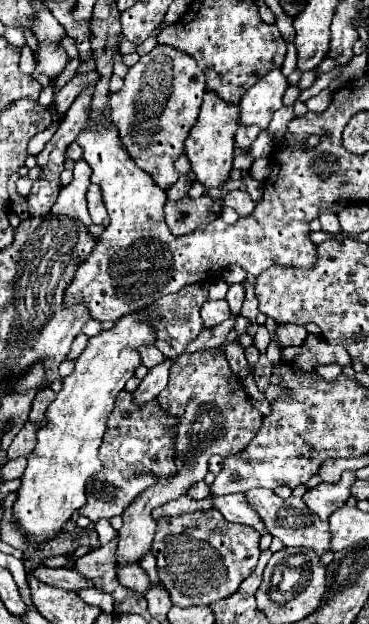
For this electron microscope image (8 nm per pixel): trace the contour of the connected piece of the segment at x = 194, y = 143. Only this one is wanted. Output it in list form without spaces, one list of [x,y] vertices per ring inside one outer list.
[[[207,92],[203,96],[203,106],[197,124],[191,128],[189,138],[185,140],[185,154],[191,162],[193,174],[199,184],[205,186],[205,194],[213,200],[223,202],[227,192],[221,188],[229,180],[233,168],[233,150],[235,150],[235,132],[239,128],[239,108],[237,104],[223,102],[217,94]]]

